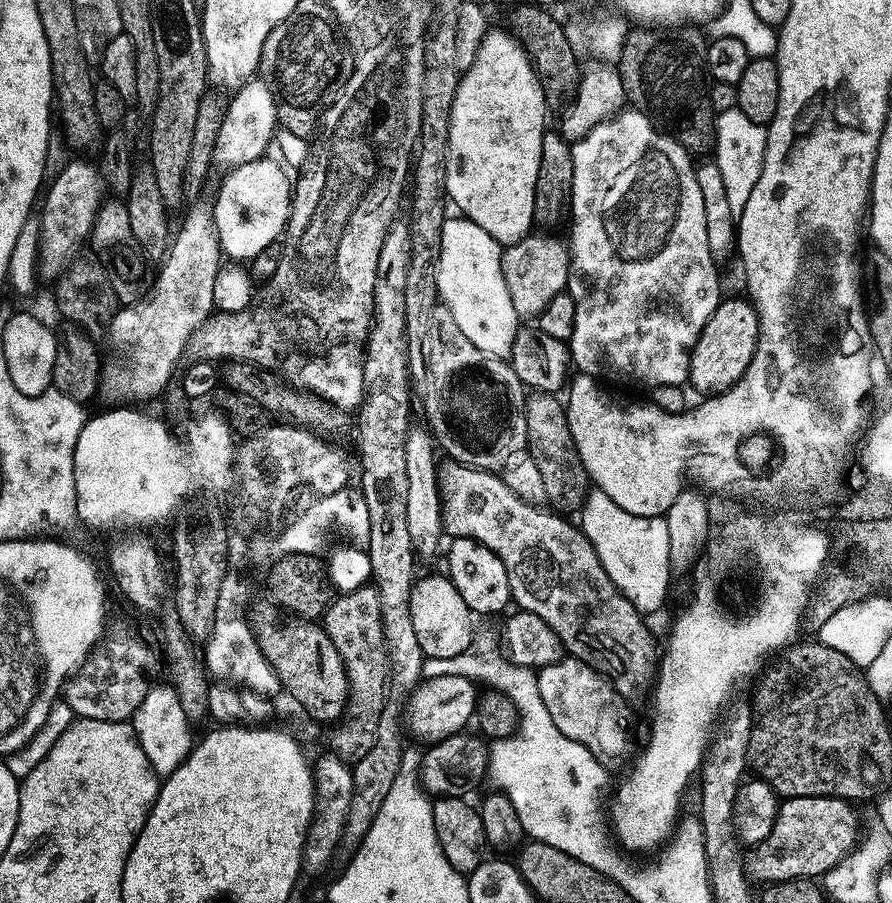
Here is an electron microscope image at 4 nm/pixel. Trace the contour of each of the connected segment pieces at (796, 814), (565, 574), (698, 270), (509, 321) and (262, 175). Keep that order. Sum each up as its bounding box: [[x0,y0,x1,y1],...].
[[746,796,858,882],[438,462,652,698],[568,110,720,390],[434,217,518,359],[211,158,289,262]]

